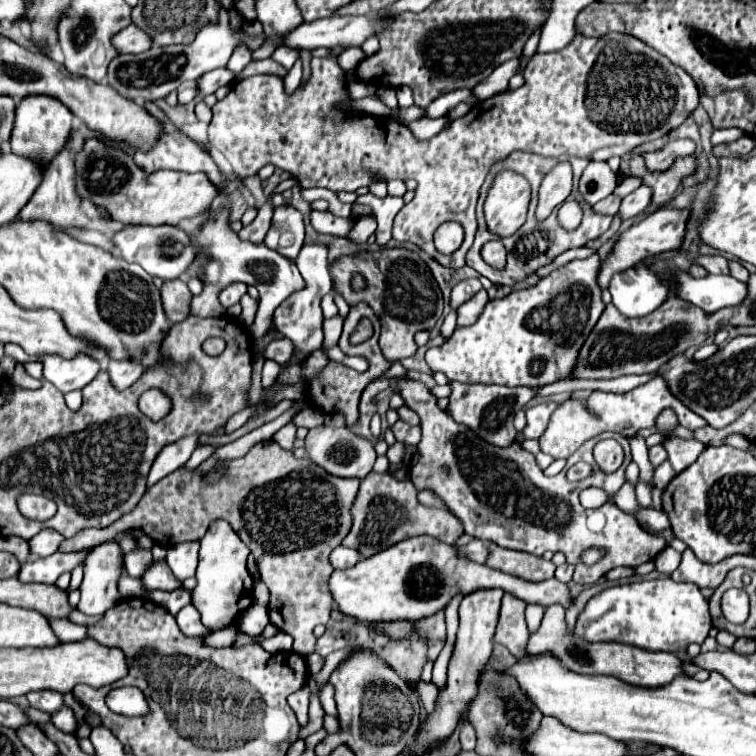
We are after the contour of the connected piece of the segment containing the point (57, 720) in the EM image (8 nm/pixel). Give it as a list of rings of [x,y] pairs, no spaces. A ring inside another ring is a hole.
[[[62,706],[62,708],[52,716],[52,722],[54,722],[54,726],[56,726],[58,730],[68,732],[68,734],[74,734],[74,732],[78,730],[78,726],[80,726],[80,722],[78,722],[78,718],[76,718],[76,714],[74,714],[74,710],[72,710],[70,706]]]

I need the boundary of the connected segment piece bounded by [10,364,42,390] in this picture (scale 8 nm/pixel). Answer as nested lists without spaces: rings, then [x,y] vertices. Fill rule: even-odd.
[[[16,364],[14,374],[12,374],[12,378],[10,378],[10,380],[12,380],[12,384],[18,384],[20,388],[26,388],[26,390],[36,390],[36,388],[40,388],[40,384],[42,384],[40,380],[36,380],[36,378],[28,376],[22,364]]]

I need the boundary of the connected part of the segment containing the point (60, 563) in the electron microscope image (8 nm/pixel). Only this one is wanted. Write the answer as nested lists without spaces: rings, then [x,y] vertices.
[[[84,548],[78,552],[58,552],[58,554],[22,564],[22,568],[18,572],[18,580],[54,584],[60,574],[72,572],[80,562],[86,560],[86,556],[90,556],[90,552],[92,552],[92,548]]]

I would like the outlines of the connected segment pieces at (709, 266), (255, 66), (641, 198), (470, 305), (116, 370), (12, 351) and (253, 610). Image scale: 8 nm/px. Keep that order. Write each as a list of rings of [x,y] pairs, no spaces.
[[[720,254],[698,256],[698,266],[706,268],[708,274],[728,274],[728,262]]]
[[[266,58],[266,60],[258,60],[258,62],[250,62],[246,66],[246,70],[240,72],[240,78],[246,78],[246,76],[254,76],[254,74],[278,74],[278,76],[286,76],[286,70],[274,62],[272,58]]]
[[[648,186],[636,188],[632,194],[622,198],[622,204],[620,204],[620,210],[618,210],[618,218],[624,222],[628,218],[638,216],[642,210],[646,210],[646,206],[650,202],[650,196],[652,196],[652,190]]]
[[[480,290],[470,300],[466,300],[458,308],[458,326],[474,324],[478,320],[478,314],[482,312],[482,306],[486,306],[486,302],[488,302],[488,292],[486,290]]]
[[[110,360],[106,364],[106,370],[110,374],[110,384],[116,390],[126,390],[130,388],[140,376],[142,376],[142,366],[138,366],[136,362],[114,362]]]
[[[4,344],[4,354],[8,354],[8,356],[12,356],[12,358],[18,358],[18,362],[32,362],[34,358],[32,356],[26,356],[24,354],[24,350],[18,346],[18,344]]]
[[[254,604],[238,616],[238,628],[248,636],[258,636],[268,622],[268,610]]]

